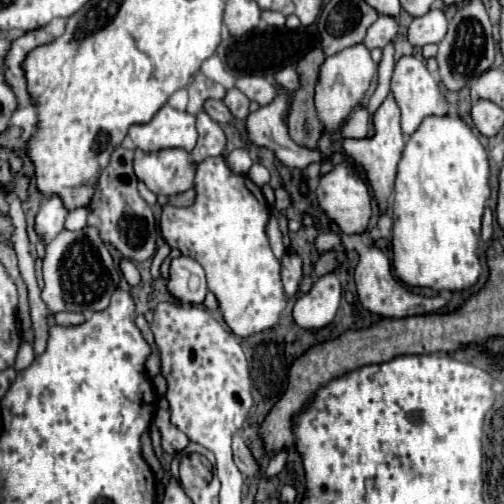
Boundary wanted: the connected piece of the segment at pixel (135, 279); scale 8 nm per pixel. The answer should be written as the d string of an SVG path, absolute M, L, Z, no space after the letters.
M121 259L119 267L130 286L139 284L141 275L135 264L127 259Z

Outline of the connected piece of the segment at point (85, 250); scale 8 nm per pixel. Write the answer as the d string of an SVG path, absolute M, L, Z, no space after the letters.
M85 226L81 232L63 230L47 248L43 260L43 278L45 288L41 292L43 302L49 306L51 314L57 312L83 312L87 302L87 312L99 312L109 306L111 294L119 286L119 268L113 262L109 250L95 228Z

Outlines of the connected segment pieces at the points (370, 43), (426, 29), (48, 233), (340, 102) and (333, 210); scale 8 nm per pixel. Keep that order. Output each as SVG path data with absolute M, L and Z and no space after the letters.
M379 16L379 20L369 26L369 30L367 30L365 38L363 38L363 44L369 50L383 48L387 42L391 42L397 36L397 30L399 30L399 24L397 24L395 18Z
M429 10L425 16L415 18L409 26L407 40L411 46L425 46L431 42L441 42L447 34L447 18L443 10Z
M57 196L41 202L41 208L35 216L35 232L45 246L63 230L65 216L67 216L67 212Z
M357 44L355 48L345 48L343 52L325 58L325 62L319 68L317 86L315 86L315 110L327 134L335 134L343 128L347 118L361 104L375 74L377 74L377 64L371 60L371 52L363 44Z
M337 164L333 166L331 172L319 176L319 186L315 194L321 210L327 214L327 218L331 218L341 228L341 232L361 234L367 228L371 218L371 194L367 184L349 166Z

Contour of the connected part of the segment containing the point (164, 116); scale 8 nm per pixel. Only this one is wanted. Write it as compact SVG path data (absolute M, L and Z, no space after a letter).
M165 104L149 122L133 124L129 136L137 148L155 152L159 148L191 150L197 142L195 116Z

